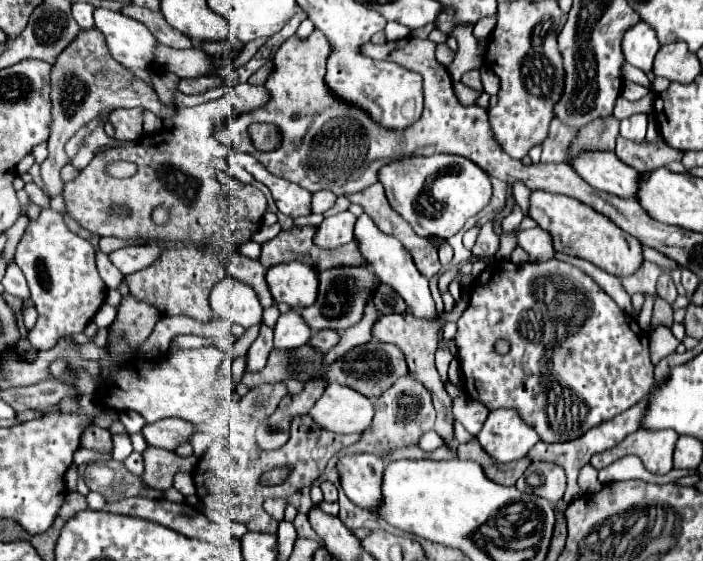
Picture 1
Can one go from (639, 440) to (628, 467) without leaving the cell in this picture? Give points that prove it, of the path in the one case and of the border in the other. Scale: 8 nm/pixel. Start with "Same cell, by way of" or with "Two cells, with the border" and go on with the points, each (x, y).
Two cells, with the border (598, 470), (608, 467), (625, 456), (639, 457), (639, 460), (642, 460), (644, 467), (650, 473), (659, 476), (665, 476), (674, 468)

